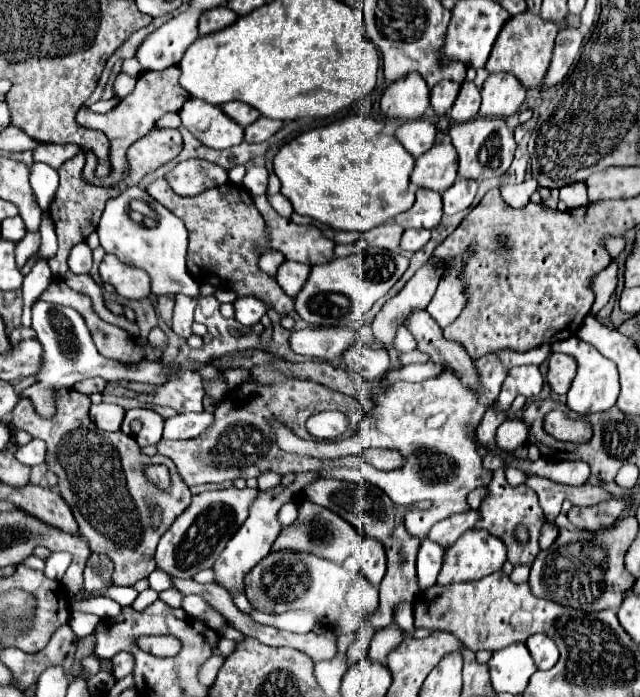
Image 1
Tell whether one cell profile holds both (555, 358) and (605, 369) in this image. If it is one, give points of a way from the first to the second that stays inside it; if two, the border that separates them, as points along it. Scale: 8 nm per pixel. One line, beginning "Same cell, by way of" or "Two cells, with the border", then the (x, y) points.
Two cells, with the border (552, 351), (568, 354), (577, 363), (575, 379), (564, 398)

